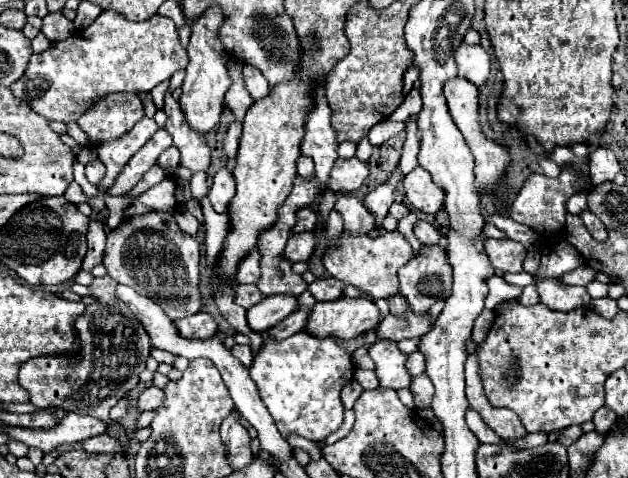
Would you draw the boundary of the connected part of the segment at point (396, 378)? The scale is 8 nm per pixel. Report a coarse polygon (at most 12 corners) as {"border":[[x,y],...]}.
{"border":[[375,342],[369,356],[381,388],[409,388],[405,354]]}

